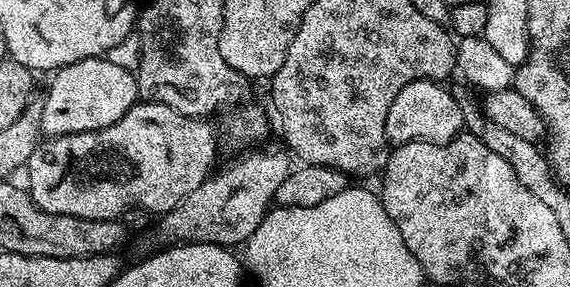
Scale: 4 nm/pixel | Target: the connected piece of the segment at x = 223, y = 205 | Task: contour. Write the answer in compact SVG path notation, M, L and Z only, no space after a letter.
M285 147L266 148L263 152L250 150L247 156L234 160L223 172L215 171L180 206L171 212L163 212L153 225L154 240L158 246L180 244L245 245L246 240L260 226L260 222L274 204L280 182L288 178L292 156Z

